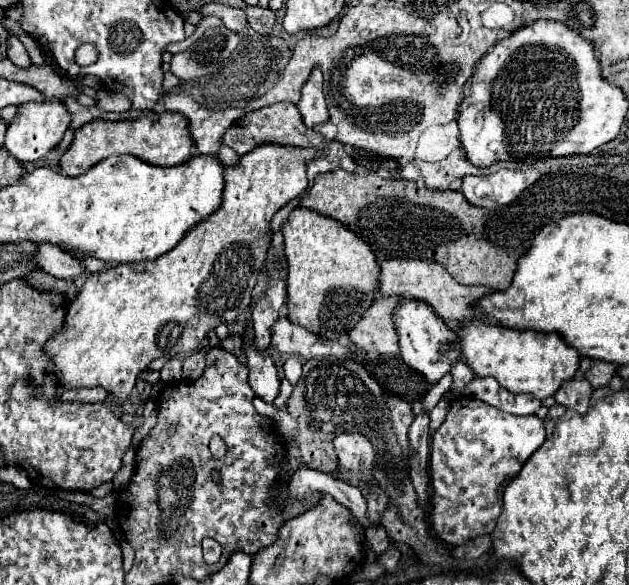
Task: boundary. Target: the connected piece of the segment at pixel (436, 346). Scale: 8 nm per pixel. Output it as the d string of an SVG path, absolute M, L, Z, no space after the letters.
M402 300L398 310L394 310L394 324L400 336L400 354L402 360L420 372L428 384L438 382L444 374L448 374L454 362L462 360L460 344L456 344L456 334L440 320L434 318L432 308L420 300Z

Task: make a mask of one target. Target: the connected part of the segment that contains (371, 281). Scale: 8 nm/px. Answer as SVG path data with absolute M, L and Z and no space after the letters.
M298 206L290 214L290 222L282 228L282 232L288 258L288 320L304 326L306 330L312 330L322 338L338 340L354 328L358 318L362 318L362 314L370 308L370 302L374 302L376 298L380 266L374 252L358 234L338 224L338 220L332 220L302 206Z

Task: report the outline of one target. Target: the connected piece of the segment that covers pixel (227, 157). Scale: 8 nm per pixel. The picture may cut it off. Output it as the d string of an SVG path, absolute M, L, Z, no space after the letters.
M222 144L217 155L224 165L236 165L240 158L240 156L232 148L225 144Z

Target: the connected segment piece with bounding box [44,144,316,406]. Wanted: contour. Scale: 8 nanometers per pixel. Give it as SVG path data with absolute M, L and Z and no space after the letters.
M264 144L264 146L258 146L254 148L252 152L244 154L240 158L240 164L238 166L226 166L226 186L224 186L224 200L222 200L222 206L218 208L218 212L214 212L208 220L200 222L196 228L190 230L190 234L186 238L182 238L182 242L172 248L170 252L162 254L160 258L156 260L142 260L142 262L134 262L134 264L118 264L118 266L112 266L108 268L106 272L100 270L100 272L94 272L86 278L84 286L80 288L78 296L76 296L76 302L70 304L68 308L68 316L66 316L66 322L64 322L64 328L60 332L56 332L54 336L50 336L50 340L46 340L44 344L44 352L50 356L50 368L46 370L48 374L54 376L54 380L64 388L64 390L70 390L70 388L94 388L94 386L102 386L112 398L114 398L114 404L122 406L124 400L128 398L128 394L132 392L134 384L136 384L136 378L138 378L138 372L142 372L144 368L150 366L152 360L160 358L160 356L182 356L182 354L190 354L190 352L196 352L200 350L202 346L202 340L206 338L208 330L216 328L220 322L226 322L226 324L232 324L236 322L244 310L250 306L250 300L252 300L252 288L256 284L256 278L262 270L262 262L266 258L266 248L268 248L268 224L272 220L272 216L286 204L290 202L292 198L300 196L306 192L308 188L308 178L306 178L306 164L310 158L314 158L316 152L314 148L294 148L294 146L276 146L276 144Z

